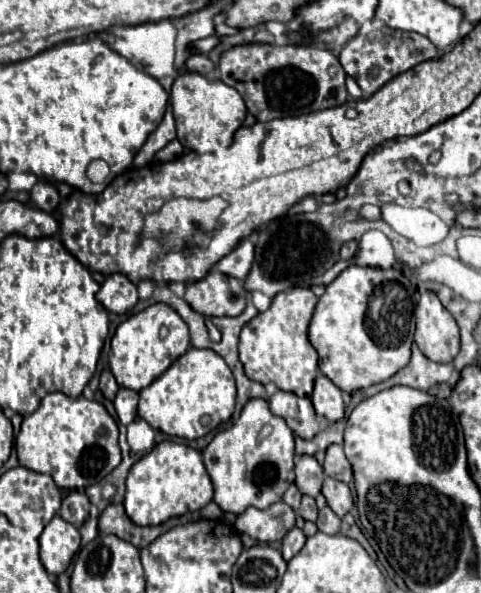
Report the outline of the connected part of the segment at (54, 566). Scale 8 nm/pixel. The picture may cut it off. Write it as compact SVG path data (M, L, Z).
M55 516L39 536L41 544L41 564L49 574L63 574L71 564L75 552L79 550L79 532L73 524Z

